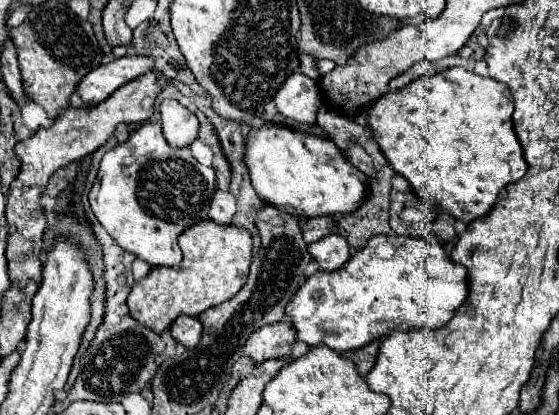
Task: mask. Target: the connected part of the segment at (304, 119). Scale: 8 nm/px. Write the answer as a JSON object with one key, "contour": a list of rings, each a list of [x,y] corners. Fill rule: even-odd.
{"contour":[[[302,72],[292,74],[274,96],[276,110],[300,124],[314,124],[320,108],[320,88]]]}

